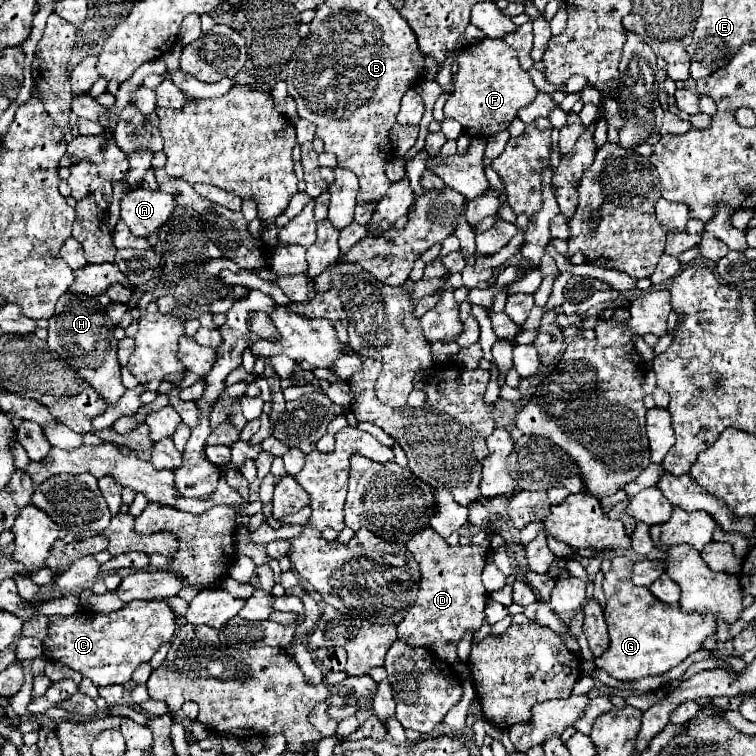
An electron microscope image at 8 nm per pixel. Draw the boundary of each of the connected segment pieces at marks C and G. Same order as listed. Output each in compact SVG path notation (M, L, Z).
M152 600L140 608L124 606L110 614L92 614L88 608L74 616L52 616L44 640L44 656L90 678L96 686L128 684L142 662L150 662L160 644L168 642L176 630L176 614L166 602Z
M618 556L612 558L612 568L604 576L606 608L604 620L608 624L610 648L596 658L596 666L622 682L634 682L646 676L662 676L670 668L678 666L686 656L700 650L702 640L716 632L714 618L706 618L698 612L682 612L680 606L668 606L658 602L648 588L632 584L634 562Z

